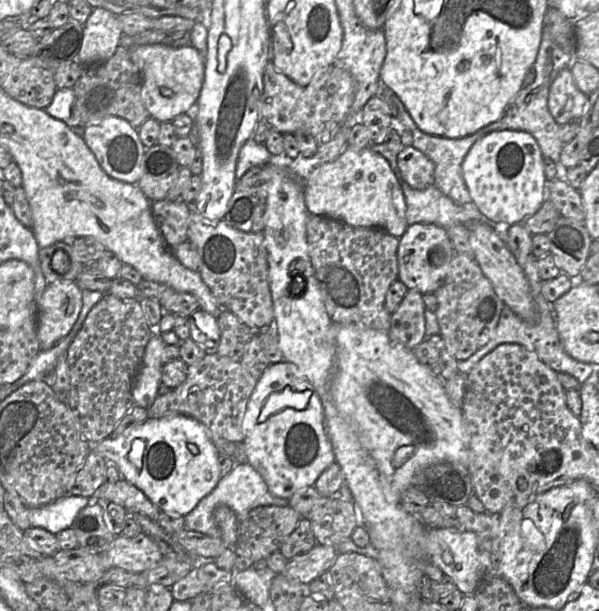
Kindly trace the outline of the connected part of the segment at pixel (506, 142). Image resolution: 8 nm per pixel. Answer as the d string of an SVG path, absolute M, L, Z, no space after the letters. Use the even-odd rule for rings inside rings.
M496 130L480 138L462 163L462 175L473 204L493 225L511 226L534 215L547 199L548 182L536 139L521 130Z

